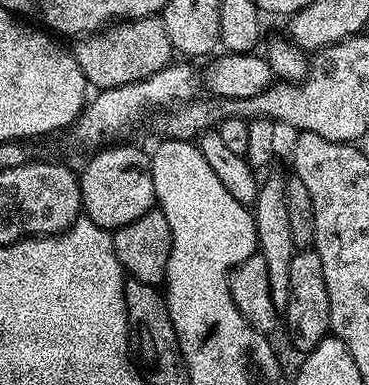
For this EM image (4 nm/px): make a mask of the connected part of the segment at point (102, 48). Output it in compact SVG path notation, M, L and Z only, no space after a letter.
M159 16L116 22L98 34L82 37L76 44L79 45L73 48L73 55L77 66L81 66L81 74L95 90L147 80L173 60L169 34L165 34L165 26Z

